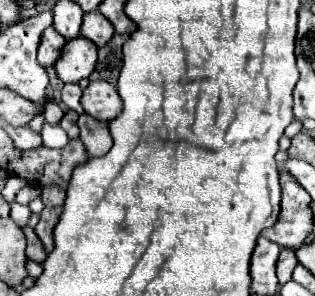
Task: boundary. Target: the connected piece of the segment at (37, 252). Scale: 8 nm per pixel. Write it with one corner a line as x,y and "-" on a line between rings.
28,226
22,228
24,234
26,234
26,240
28,240
28,246
26,246
26,256
34,262
44,262
46,254
44,254
44,248
42,248
42,242
40,238
34,234
34,230

